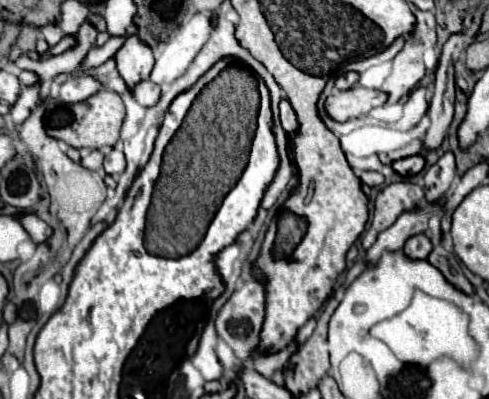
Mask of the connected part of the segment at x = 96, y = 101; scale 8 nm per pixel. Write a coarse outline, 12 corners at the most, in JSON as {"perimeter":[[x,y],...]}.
{"perimeter":[[102,88],[44,118],[50,138],[72,148],[114,146],[122,98]]}

